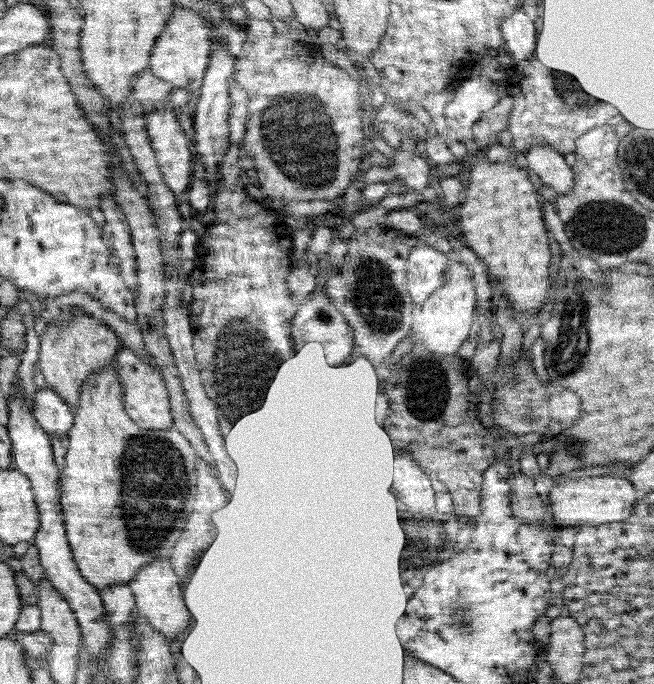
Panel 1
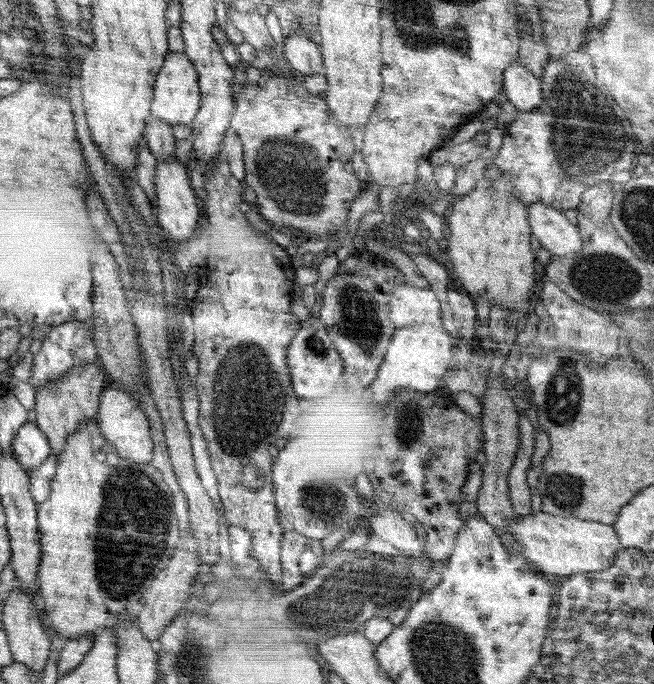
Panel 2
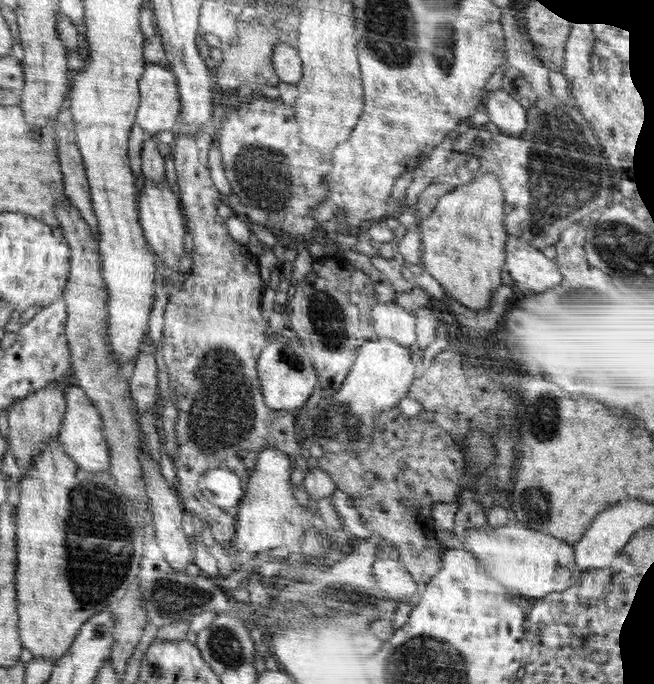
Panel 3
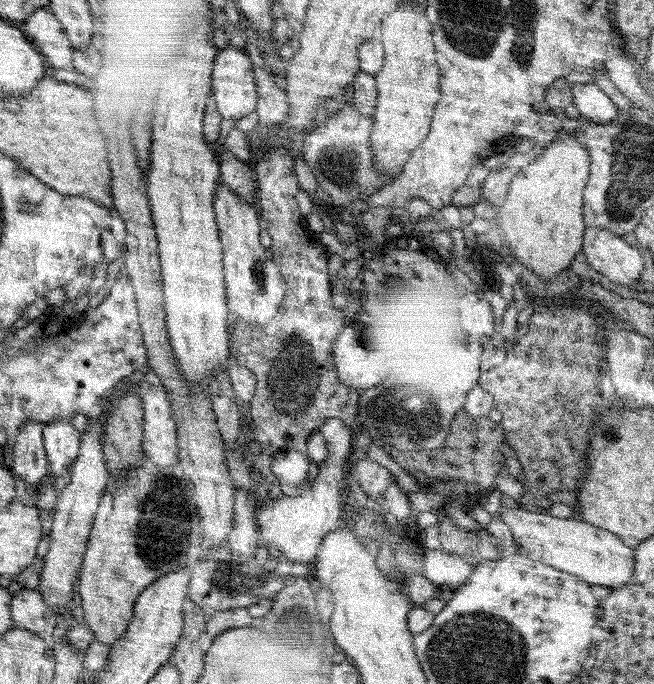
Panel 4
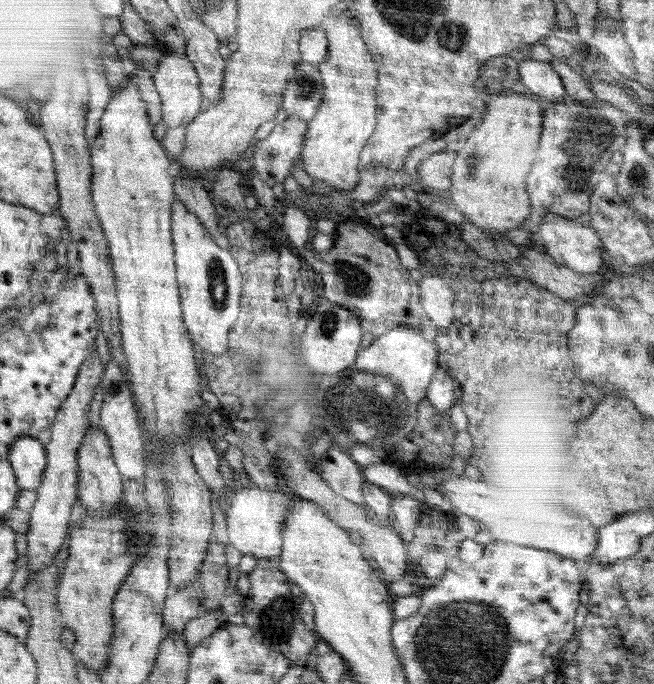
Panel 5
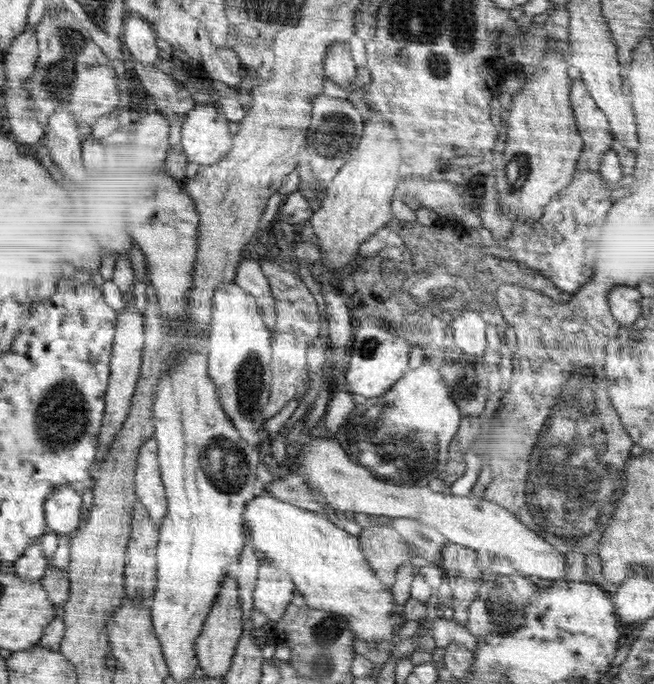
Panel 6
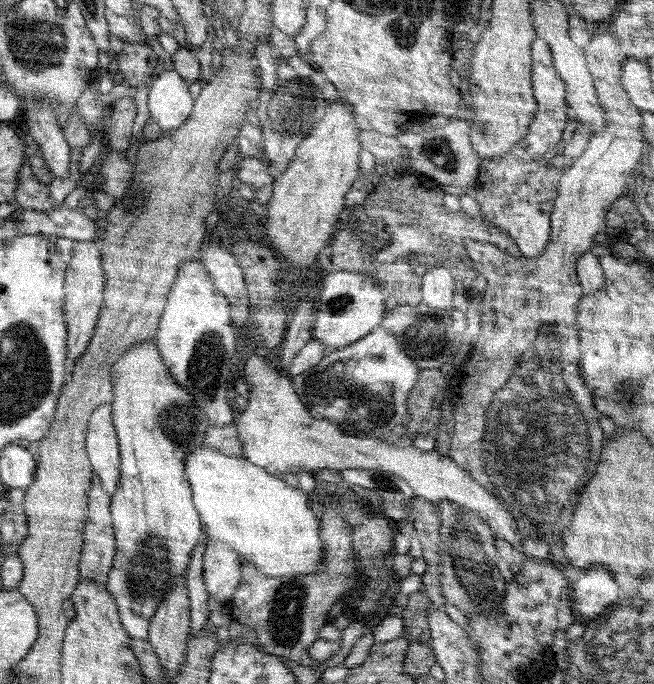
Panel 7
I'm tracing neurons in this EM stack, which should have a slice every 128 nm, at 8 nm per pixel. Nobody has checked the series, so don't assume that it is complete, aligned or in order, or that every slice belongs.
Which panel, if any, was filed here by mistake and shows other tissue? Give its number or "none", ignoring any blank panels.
none

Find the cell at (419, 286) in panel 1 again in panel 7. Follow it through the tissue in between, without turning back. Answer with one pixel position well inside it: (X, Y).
(438, 286)

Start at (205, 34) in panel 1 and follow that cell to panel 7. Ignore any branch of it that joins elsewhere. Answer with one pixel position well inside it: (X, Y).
(170, 99)

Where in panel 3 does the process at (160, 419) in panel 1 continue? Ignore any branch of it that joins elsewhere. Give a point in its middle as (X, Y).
(82, 433)

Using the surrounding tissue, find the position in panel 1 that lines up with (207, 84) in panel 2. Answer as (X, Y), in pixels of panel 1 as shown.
(211, 46)

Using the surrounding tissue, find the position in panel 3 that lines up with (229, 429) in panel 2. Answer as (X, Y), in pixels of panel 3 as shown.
(200, 439)

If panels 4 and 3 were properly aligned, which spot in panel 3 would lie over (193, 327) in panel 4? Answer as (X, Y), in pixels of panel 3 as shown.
(120, 338)

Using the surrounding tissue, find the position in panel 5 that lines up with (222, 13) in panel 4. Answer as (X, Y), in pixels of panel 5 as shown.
(161, 15)

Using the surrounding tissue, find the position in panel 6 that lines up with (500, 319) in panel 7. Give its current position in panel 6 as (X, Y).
(533, 363)

